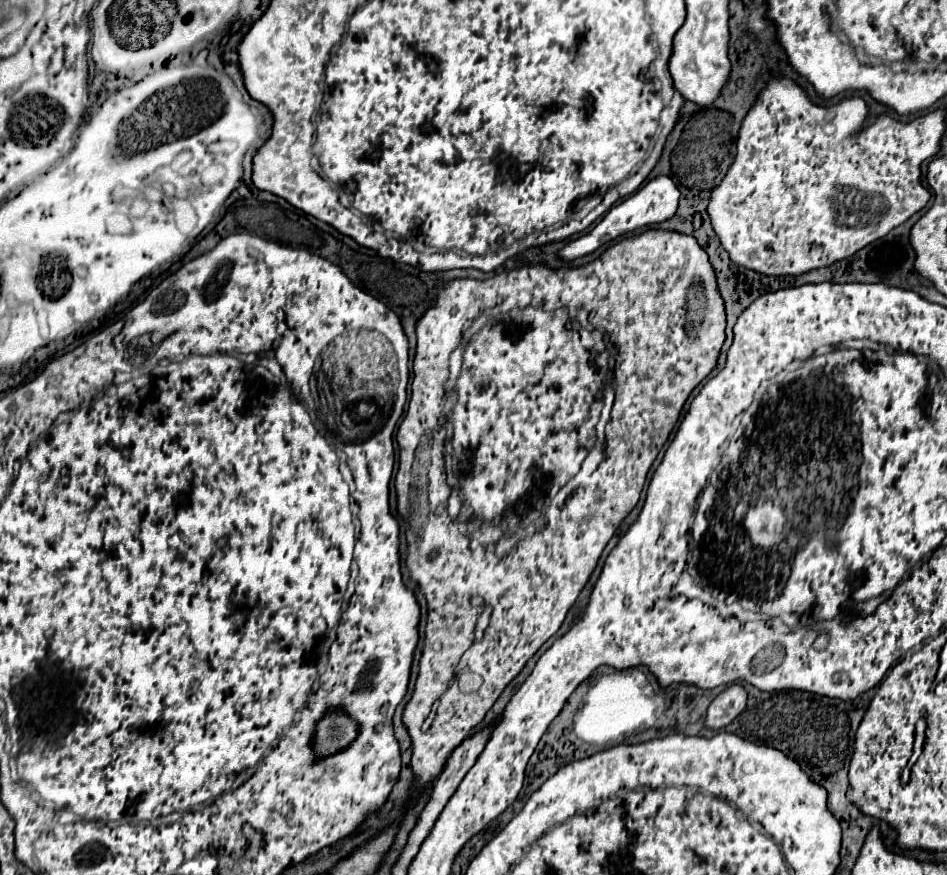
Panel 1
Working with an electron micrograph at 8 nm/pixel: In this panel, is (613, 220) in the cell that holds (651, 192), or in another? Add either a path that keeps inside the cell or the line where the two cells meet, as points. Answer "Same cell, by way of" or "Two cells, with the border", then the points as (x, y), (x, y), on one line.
Same cell, by way of (630, 210)

